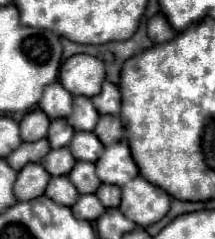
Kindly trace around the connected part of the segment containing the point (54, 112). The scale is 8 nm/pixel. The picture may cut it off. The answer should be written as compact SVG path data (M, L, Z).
M56 81L44 87L44 95L38 107L50 117L50 121L66 119L72 113L72 95L68 95L68 91L64 91L64 87Z

